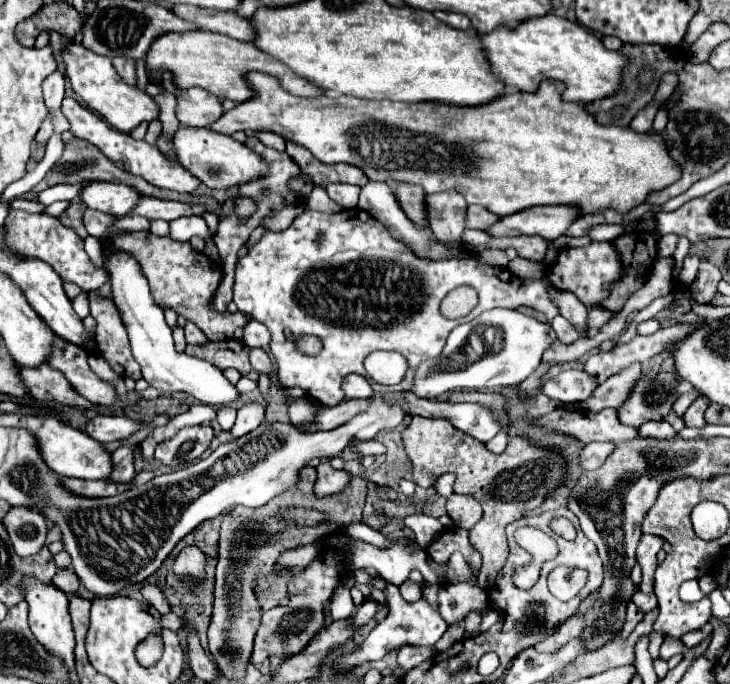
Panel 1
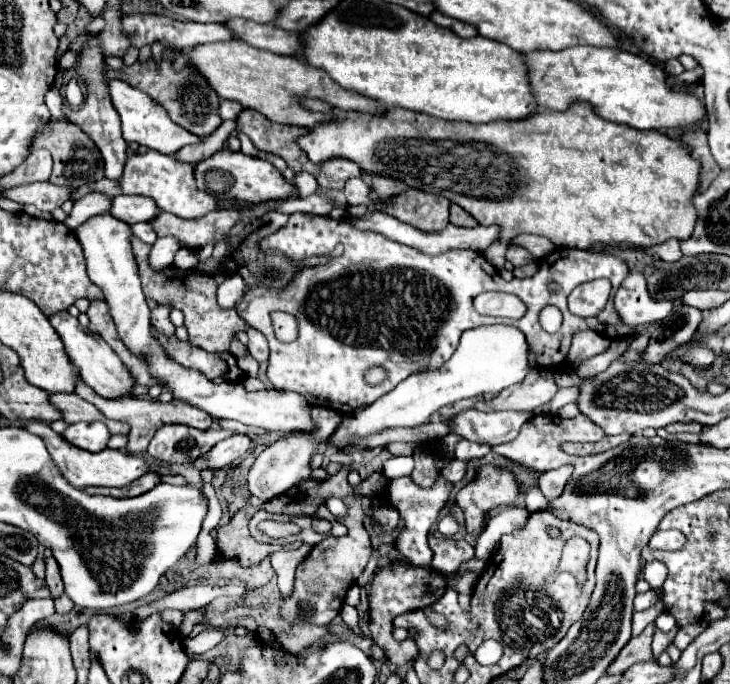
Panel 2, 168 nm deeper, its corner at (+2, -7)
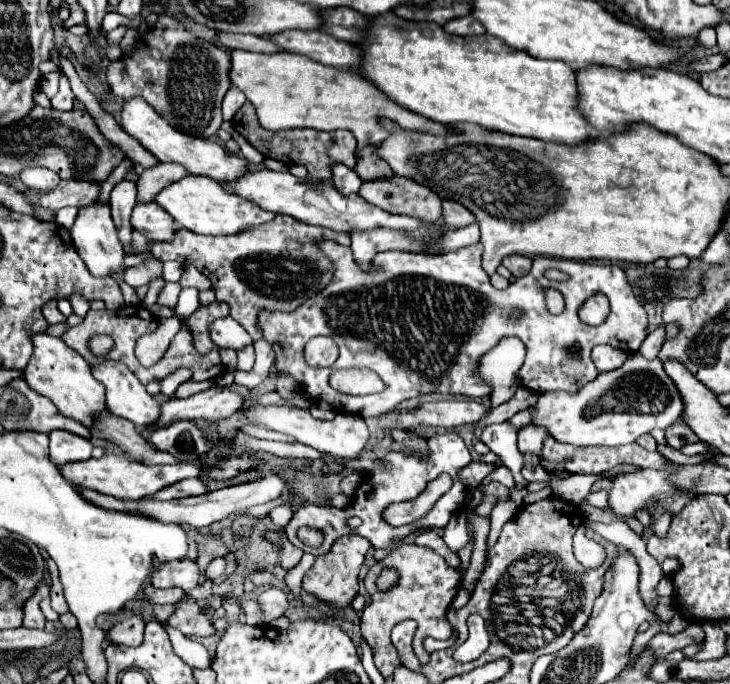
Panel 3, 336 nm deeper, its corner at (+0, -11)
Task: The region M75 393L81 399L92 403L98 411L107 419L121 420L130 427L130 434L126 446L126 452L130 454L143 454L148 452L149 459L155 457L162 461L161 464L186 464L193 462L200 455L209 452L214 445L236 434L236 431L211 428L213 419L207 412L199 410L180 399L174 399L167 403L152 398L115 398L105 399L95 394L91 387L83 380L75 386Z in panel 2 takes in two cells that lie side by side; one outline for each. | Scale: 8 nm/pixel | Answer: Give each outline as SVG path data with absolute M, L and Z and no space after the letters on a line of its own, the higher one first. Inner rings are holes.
M83 380L78 382L75 386L75 393L81 399L92 403L97 407L98 411L105 415L107 419L111 420L121 420L123 423L127 423L130 427L130 434L128 438L128 443L126 446L126 452L130 454L143 454L147 452L148 445L159 428L171 425L171 424L184 424L191 426L193 428L207 430L211 428L213 419L211 415L207 412L199 410L198 407L191 406L187 402L182 402L180 399L174 399L167 403L155 400L152 398L138 398L137 396L132 396L132 398L115 398L115 399L105 399L95 394L91 387L87 386Z
M184 424L159 428L148 445L149 459L155 457L161 464L186 464L209 452L214 445L235 435L236 431L210 428L201 430Z

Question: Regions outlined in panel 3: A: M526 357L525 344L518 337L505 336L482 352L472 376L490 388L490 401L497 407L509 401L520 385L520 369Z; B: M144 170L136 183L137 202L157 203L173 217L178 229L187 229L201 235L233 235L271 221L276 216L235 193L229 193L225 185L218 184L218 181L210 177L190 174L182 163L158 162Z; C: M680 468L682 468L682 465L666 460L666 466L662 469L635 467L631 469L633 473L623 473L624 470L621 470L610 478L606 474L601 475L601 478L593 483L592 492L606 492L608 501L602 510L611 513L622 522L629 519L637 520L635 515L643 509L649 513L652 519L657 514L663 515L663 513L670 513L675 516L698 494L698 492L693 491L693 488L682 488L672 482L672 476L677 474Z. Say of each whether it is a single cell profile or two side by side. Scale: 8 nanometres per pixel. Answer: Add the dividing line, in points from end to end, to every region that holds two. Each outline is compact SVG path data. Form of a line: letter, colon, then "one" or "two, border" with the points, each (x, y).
A: one
B: two, border (189, 174), (167, 184), (152, 198), (153, 200)
C: one

